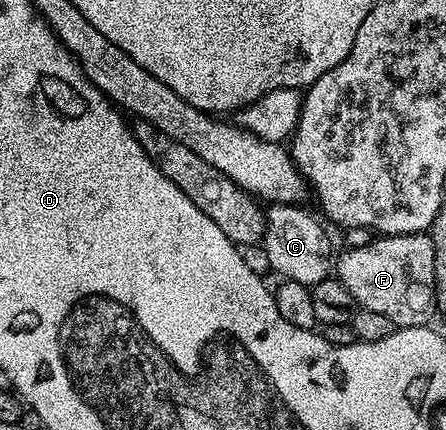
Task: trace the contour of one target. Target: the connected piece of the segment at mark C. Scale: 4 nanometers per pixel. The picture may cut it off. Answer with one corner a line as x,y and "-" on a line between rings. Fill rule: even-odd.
300,205
267,206
262,244
271,272
275,275
277,273
277,278
311,287
322,283
322,279
330,275
334,265
332,241
324,230
325,222
315,212
313,213
307,213

